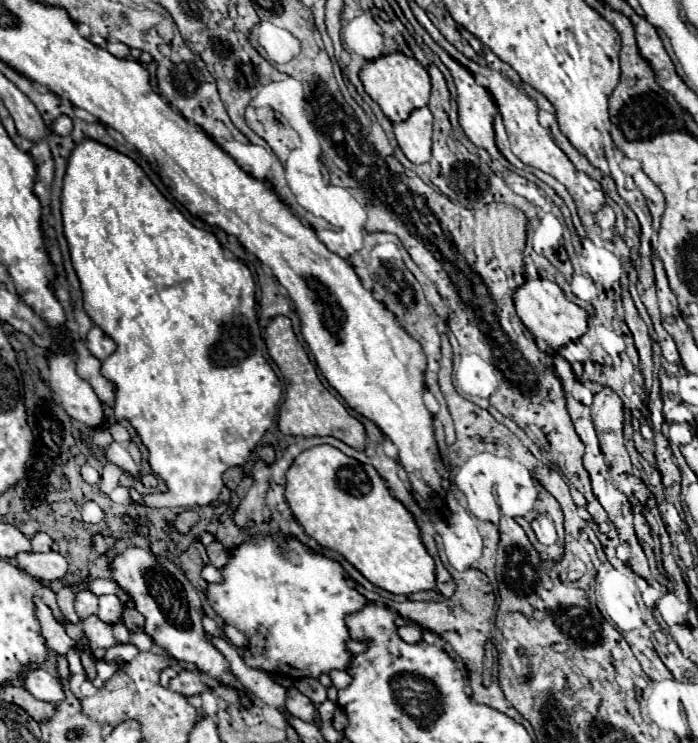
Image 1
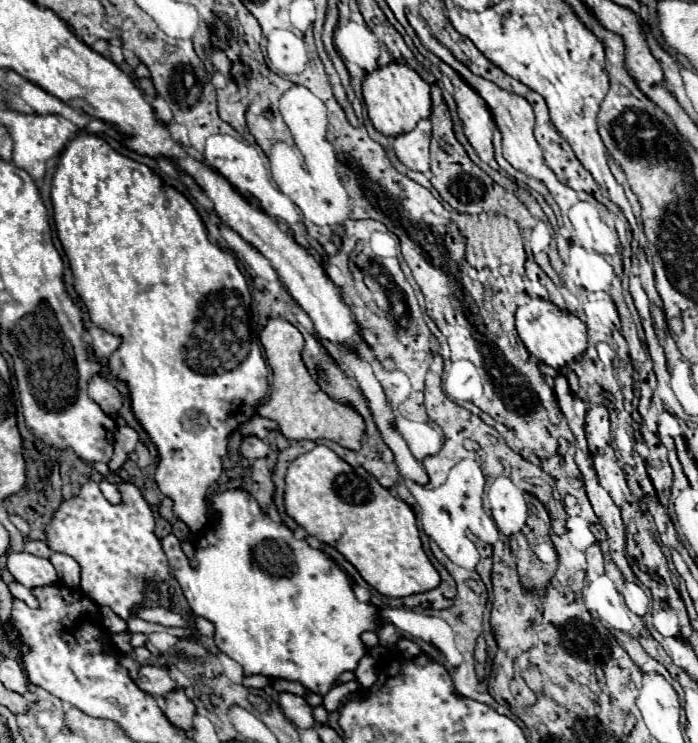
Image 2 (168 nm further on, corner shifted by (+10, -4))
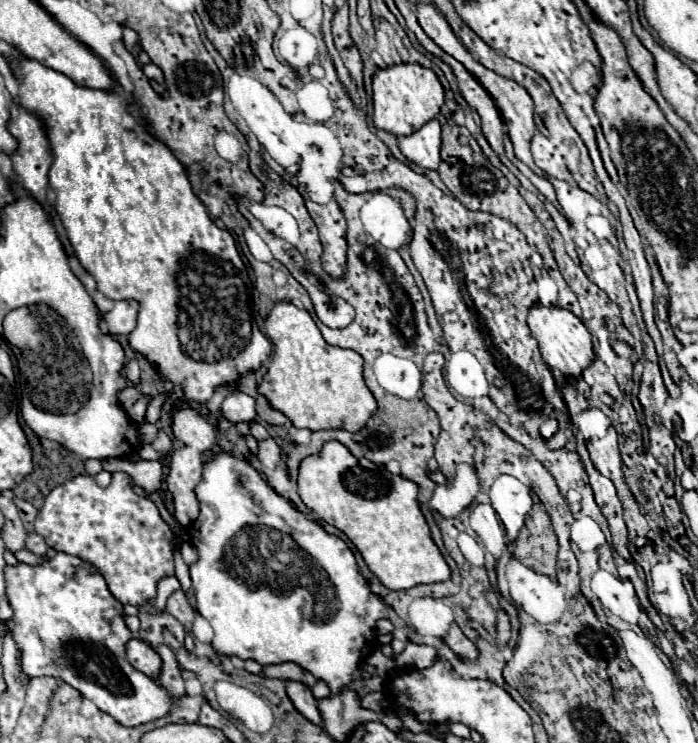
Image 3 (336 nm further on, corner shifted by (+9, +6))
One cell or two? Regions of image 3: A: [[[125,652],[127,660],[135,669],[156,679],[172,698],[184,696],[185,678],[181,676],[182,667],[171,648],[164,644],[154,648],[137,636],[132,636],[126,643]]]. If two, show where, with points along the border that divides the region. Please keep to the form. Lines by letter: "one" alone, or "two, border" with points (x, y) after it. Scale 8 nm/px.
A: two, border (155, 648), (161, 660), (157, 679)

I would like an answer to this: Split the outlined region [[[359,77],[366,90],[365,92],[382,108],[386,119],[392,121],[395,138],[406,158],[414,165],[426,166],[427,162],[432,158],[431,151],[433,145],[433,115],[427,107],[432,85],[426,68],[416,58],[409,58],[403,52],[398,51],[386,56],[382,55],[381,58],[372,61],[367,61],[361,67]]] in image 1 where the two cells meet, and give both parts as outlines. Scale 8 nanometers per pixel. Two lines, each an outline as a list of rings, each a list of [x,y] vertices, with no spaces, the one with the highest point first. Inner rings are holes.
[[[398,51],[386,56],[382,55],[381,58],[372,61],[367,61],[361,67],[359,77],[366,90],[365,92],[382,108],[386,119],[390,119],[393,124],[404,122],[404,120],[409,118],[413,110],[419,110],[419,108],[425,108],[428,105],[432,88],[430,75],[428,75],[426,68],[416,58],[409,58],[403,52]]]
[[[428,107],[413,110],[409,118],[393,124],[393,132],[406,158],[414,165],[426,166],[432,158],[433,115]]]

